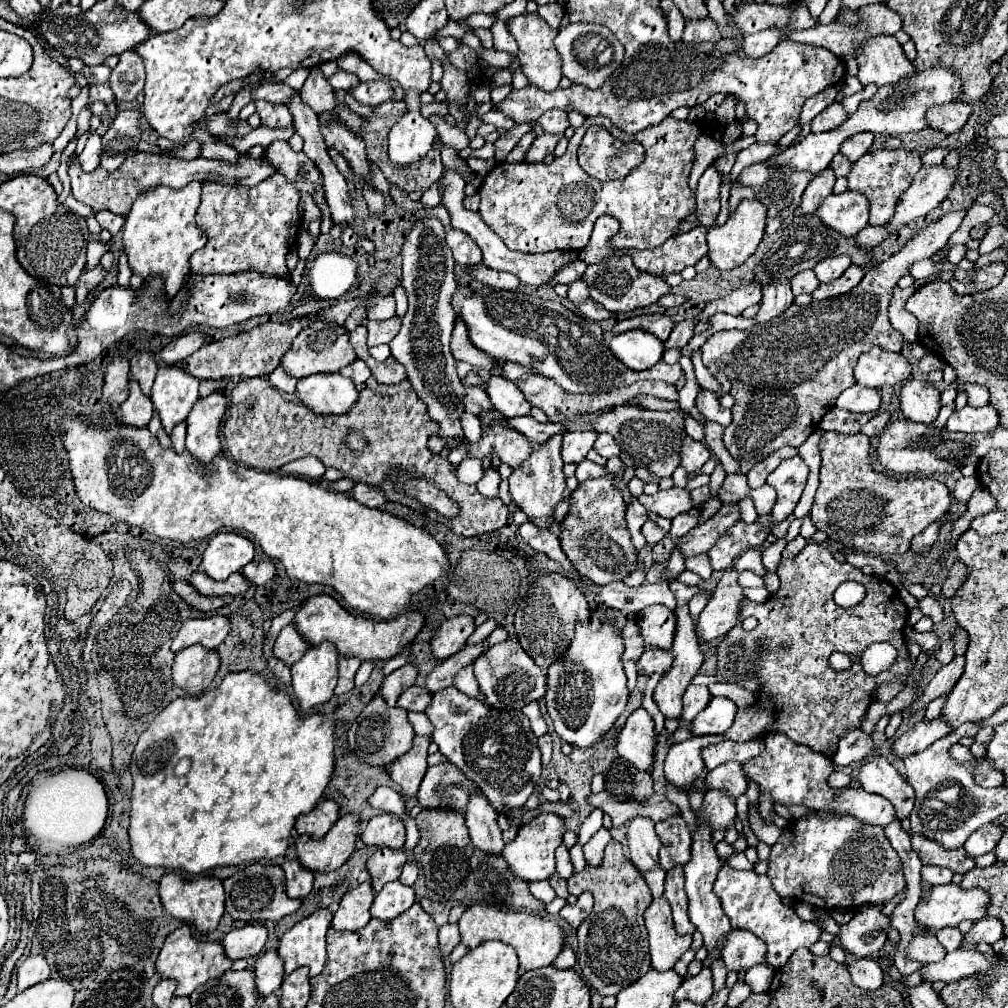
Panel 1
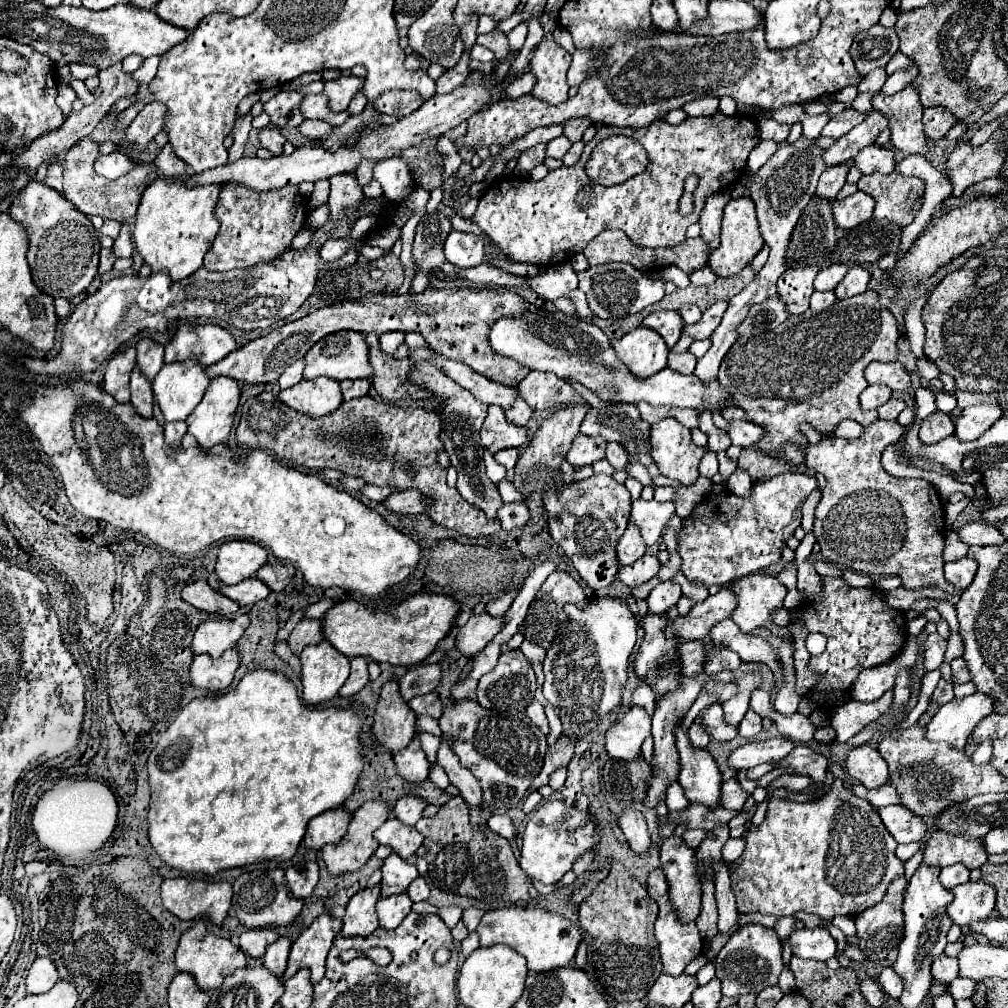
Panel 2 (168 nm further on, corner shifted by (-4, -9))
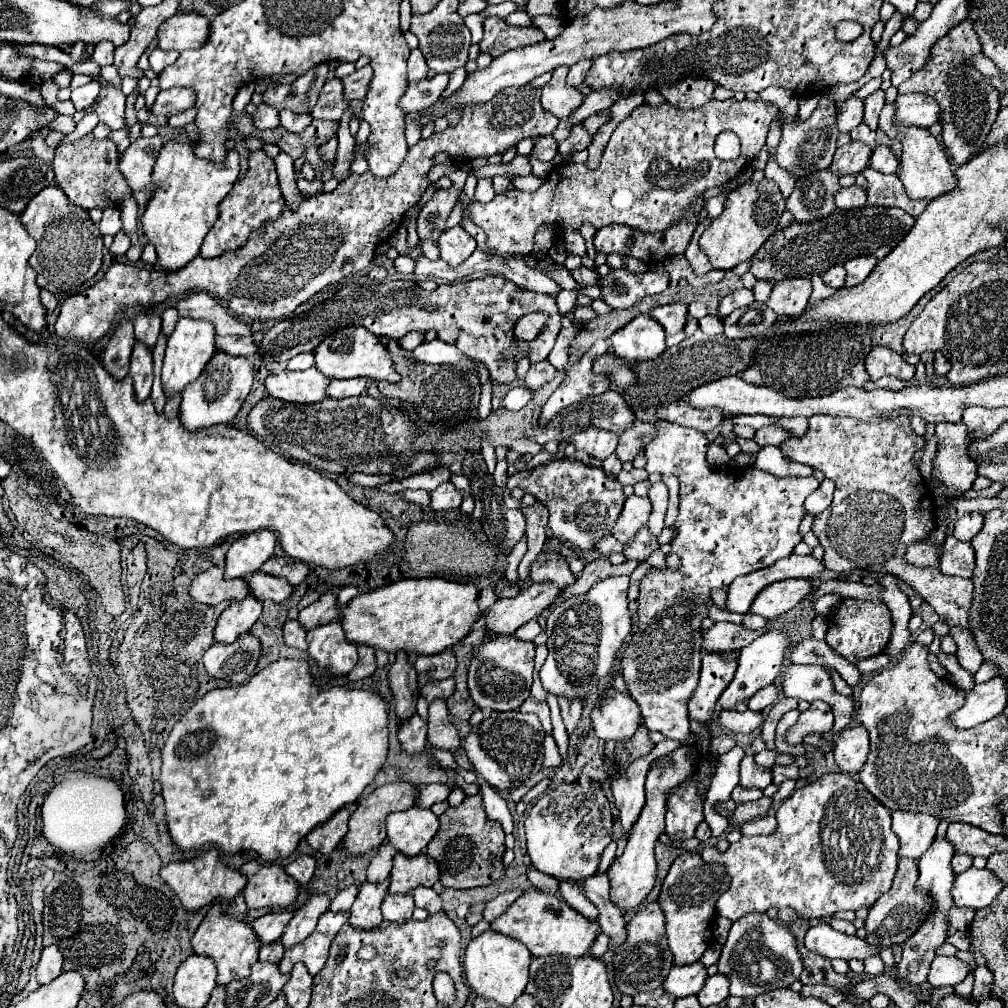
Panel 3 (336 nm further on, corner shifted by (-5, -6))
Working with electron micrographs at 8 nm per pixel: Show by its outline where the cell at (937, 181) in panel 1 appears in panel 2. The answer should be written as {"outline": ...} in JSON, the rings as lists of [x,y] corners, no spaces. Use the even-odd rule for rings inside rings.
{"outline":[[[1002,127],[978,149],[970,143],[958,143],[944,163],[944,173],[952,183],[952,195],[960,197],[970,185],[996,177],[1004,161],[1004,133]]]}

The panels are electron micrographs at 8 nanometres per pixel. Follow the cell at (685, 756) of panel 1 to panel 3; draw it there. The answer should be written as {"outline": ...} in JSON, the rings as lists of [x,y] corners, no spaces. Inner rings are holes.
{"outline":[[[705,652],[701,664],[701,678],[689,700],[689,716],[705,722],[713,716],[713,708],[721,692],[729,686],[737,670],[737,660],[725,660],[721,652]]]}

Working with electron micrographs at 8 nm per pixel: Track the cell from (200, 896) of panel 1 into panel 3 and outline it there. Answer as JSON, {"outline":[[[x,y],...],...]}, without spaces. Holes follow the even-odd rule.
{"outline":[[[211,848],[207,852],[201,852],[195,858],[185,860],[185,862],[165,864],[161,868],[161,876],[163,876],[163,880],[167,880],[167,884],[171,884],[171,888],[181,898],[181,904],[187,910],[199,910],[203,906],[211,904],[215,898],[233,900],[235,894],[239,894],[239,890],[247,884],[247,878],[241,876],[239,870],[233,870],[233,868],[229,868],[227,864],[223,864],[219,860],[217,848]]]}

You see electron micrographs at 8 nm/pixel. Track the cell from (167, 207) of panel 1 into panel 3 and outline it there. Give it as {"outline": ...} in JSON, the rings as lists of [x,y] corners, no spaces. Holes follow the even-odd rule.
{"outline":[[[179,134],[161,148],[153,170],[157,190],[141,220],[143,234],[157,250],[159,264],[173,272],[199,256],[203,238],[219,218],[219,204],[231,192],[239,176],[239,154],[235,150],[229,150],[225,160],[211,162],[195,156],[193,144],[195,142],[189,140],[187,134]]]}

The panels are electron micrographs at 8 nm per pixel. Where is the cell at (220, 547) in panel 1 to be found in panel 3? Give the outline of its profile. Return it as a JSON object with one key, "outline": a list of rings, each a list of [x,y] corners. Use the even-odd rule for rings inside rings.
{"outline":[[[259,530],[241,536],[233,542],[225,558],[225,578],[245,578],[265,564],[275,550],[275,534],[271,530]]]}

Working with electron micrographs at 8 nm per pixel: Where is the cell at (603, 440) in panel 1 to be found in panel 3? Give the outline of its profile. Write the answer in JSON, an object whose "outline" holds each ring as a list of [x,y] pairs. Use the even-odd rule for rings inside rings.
{"outline":[[[635,422],[631,428],[627,428],[619,436],[619,444],[615,450],[619,460],[621,462],[635,460],[635,456],[653,440],[653,428],[655,424],[649,424],[649,422]]]}

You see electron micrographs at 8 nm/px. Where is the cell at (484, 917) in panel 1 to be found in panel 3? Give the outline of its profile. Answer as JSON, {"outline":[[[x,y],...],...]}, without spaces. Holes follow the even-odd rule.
{"outline":[[[539,888],[527,890],[521,898],[517,898],[507,912],[503,912],[491,924],[493,930],[507,934],[515,940],[521,940],[533,956],[549,956],[549,954],[565,954],[565,956],[583,956],[593,946],[599,922],[585,918],[577,910],[573,910],[563,896],[557,892],[543,892]]]}

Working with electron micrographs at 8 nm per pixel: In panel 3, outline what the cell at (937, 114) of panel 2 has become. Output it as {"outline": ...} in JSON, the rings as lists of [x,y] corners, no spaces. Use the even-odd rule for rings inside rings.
{"outline":[[[899,94],[895,98],[895,116],[897,126],[919,126],[929,128],[939,120],[939,106],[931,96],[923,94]]]}

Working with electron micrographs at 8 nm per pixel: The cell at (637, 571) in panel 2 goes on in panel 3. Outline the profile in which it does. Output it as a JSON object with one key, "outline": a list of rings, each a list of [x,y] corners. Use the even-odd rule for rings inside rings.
{"outline":[[[643,526],[643,528],[635,534],[635,538],[623,546],[623,554],[625,554],[627,560],[639,558],[641,562],[645,562],[645,560],[649,558],[649,554],[651,554],[653,550],[657,550],[657,548],[659,548],[657,538],[649,532],[649,526]]]}

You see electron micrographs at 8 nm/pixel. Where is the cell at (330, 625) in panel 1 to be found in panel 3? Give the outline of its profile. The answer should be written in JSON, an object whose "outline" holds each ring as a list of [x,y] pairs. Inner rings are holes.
{"outline":[[[405,578],[353,598],[349,606],[343,610],[341,624],[347,634],[347,640],[355,644],[367,644],[373,648],[381,648],[385,652],[405,650],[415,654],[439,654],[461,642],[471,632],[473,624],[481,616],[477,598],[479,590],[473,584],[459,584],[445,578]]]}

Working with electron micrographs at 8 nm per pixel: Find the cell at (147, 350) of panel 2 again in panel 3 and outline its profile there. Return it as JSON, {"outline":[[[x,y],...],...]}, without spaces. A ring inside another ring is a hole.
{"outline":[[[141,312],[133,318],[133,324],[135,324],[135,338],[139,342],[147,344],[149,348],[153,348],[157,342],[157,336],[161,332],[161,318],[157,314]]]}

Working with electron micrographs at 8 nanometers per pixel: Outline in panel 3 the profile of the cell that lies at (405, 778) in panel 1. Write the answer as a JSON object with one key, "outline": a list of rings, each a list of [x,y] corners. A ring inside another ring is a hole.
{"outline":[[[413,714],[409,720],[405,720],[399,728],[399,740],[403,750],[407,752],[421,752],[427,738],[427,724],[421,720],[419,714]]]}

